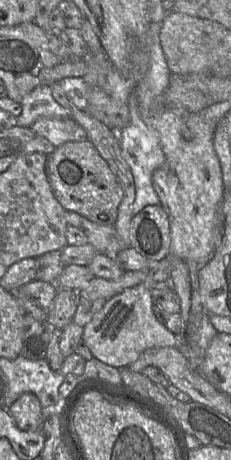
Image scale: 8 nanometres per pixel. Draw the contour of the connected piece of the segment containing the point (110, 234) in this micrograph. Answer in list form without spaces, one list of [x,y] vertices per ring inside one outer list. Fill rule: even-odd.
[[[65,210],[65,219],[70,226],[77,227],[87,237],[98,253],[115,258],[116,255],[131,246],[126,246],[117,234],[114,225],[99,225],[84,216]]]

